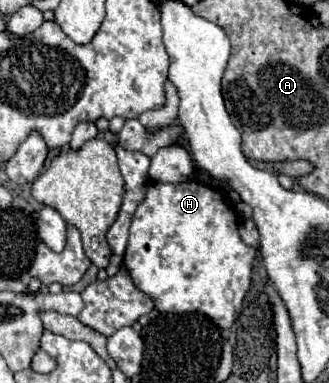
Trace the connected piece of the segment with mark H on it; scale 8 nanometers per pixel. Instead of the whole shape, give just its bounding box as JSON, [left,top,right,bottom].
[123,184,255,332]

